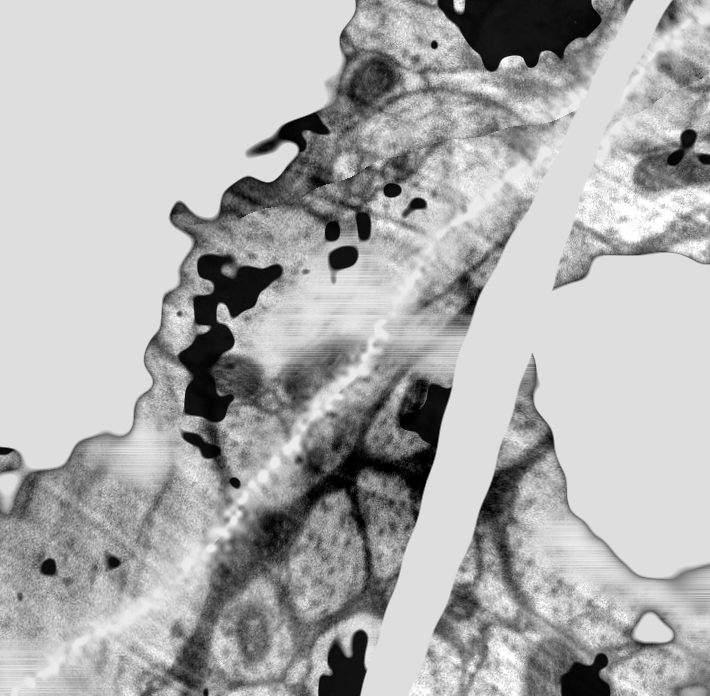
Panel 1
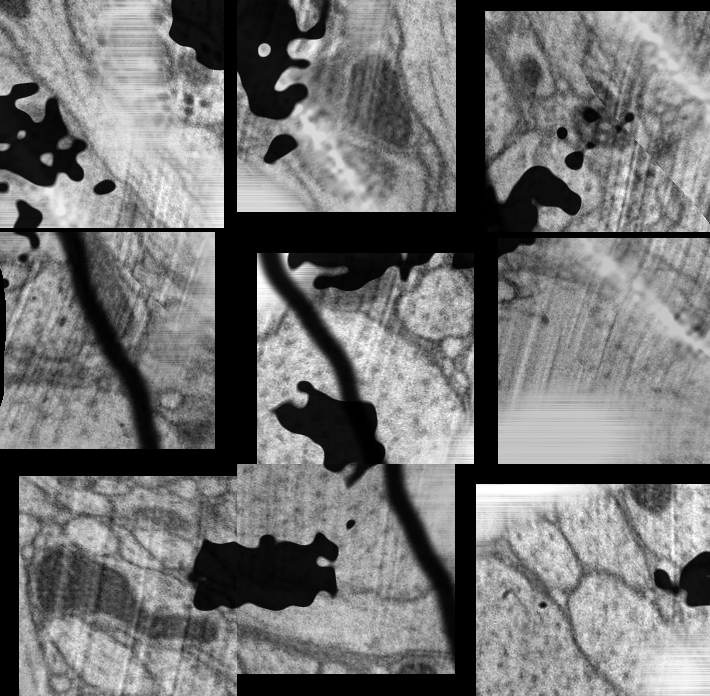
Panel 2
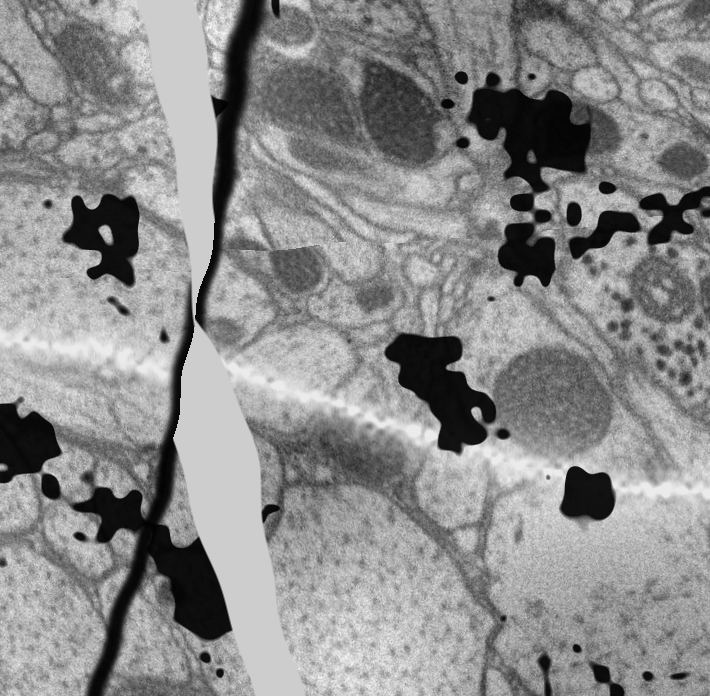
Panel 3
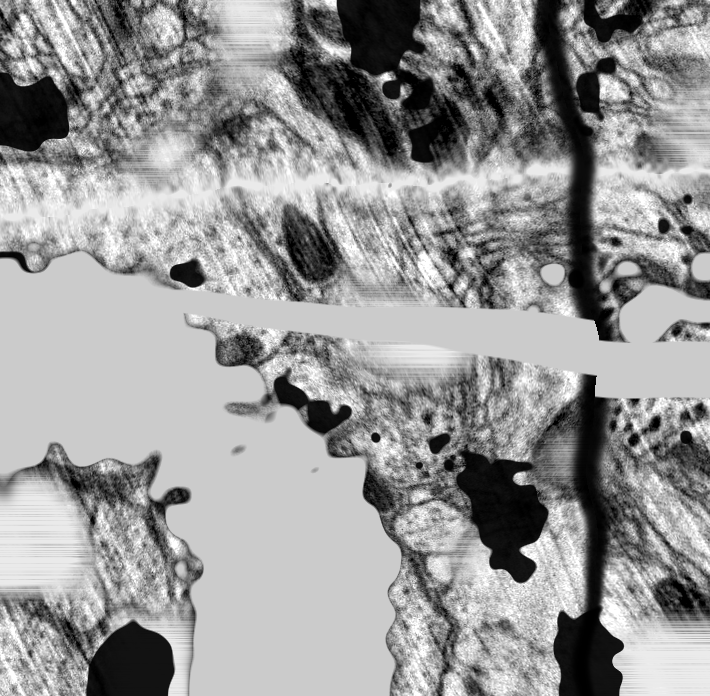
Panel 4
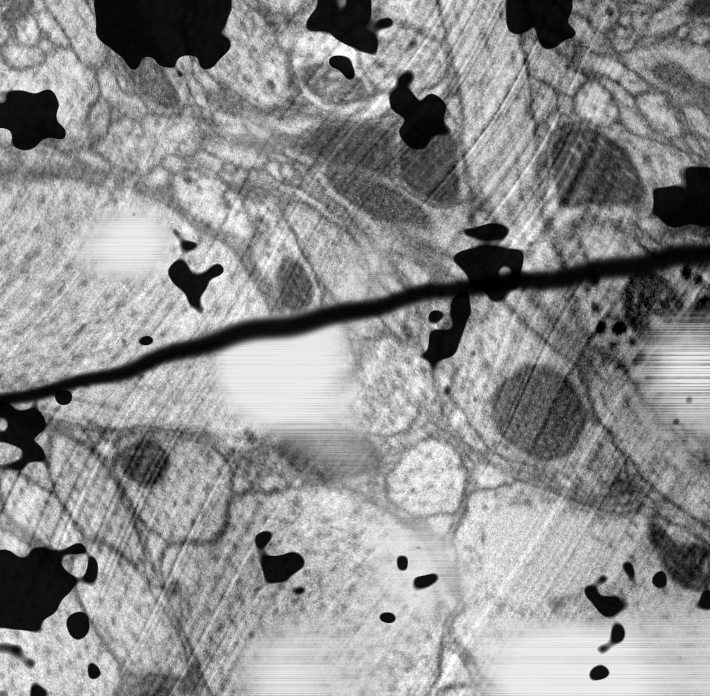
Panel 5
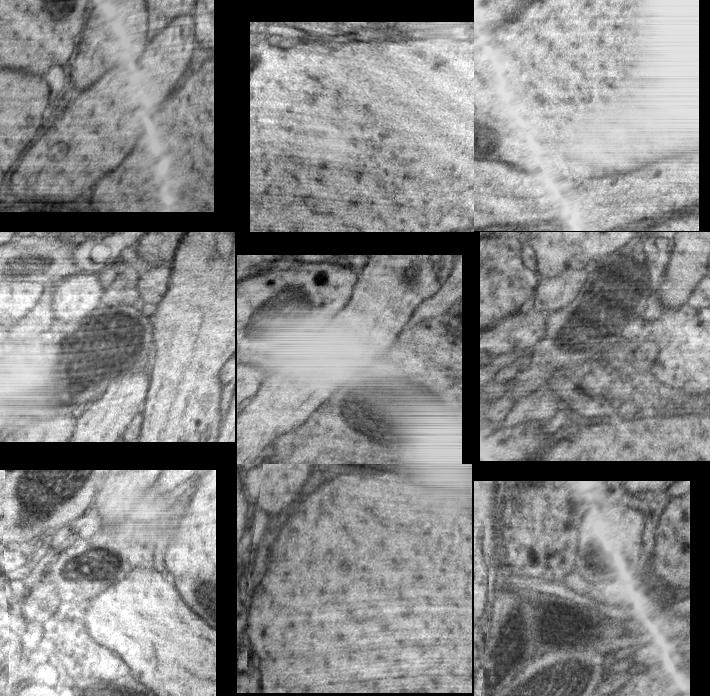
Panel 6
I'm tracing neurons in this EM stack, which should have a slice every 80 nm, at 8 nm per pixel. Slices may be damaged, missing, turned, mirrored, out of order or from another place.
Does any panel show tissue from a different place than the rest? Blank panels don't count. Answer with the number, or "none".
1

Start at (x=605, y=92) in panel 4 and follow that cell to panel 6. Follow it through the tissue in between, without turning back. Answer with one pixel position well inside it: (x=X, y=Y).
(x=9, y=302)

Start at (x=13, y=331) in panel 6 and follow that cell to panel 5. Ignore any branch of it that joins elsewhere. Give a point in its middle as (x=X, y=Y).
(x=628, y=115)

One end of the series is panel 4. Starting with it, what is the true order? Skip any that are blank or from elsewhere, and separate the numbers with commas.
4, 3, 5, 2, 6

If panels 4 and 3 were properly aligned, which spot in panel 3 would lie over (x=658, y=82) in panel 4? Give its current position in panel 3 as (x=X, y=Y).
(x=702, y=91)

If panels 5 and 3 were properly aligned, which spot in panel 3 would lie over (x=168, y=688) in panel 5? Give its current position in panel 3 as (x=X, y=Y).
(x=164, y=686)

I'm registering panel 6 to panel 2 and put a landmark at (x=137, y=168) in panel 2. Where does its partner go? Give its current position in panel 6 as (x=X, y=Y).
(x=275, y=415)

